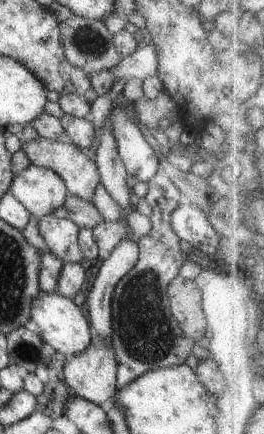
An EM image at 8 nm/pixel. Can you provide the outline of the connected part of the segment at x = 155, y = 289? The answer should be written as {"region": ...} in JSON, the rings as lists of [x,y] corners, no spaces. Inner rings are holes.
{"region":[[[161,168],[157,171],[155,178],[148,182],[148,194],[146,194],[145,201],[152,208],[152,214],[149,217],[150,228],[148,233],[140,238],[138,262],[118,282],[111,305],[112,345],[118,364],[117,388],[124,388],[126,384],[130,384],[132,380],[150,372],[150,370],[186,365],[186,359],[192,355],[195,343],[182,334],[178,322],[170,313],[168,294],[166,294],[170,282],[179,276],[179,271],[187,258],[181,252],[178,236],[172,230],[170,222],[171,215],[178,207],[180,196],[181,193],[174,187],[172,180],[168,178],[167,174],[164,174]]]}

